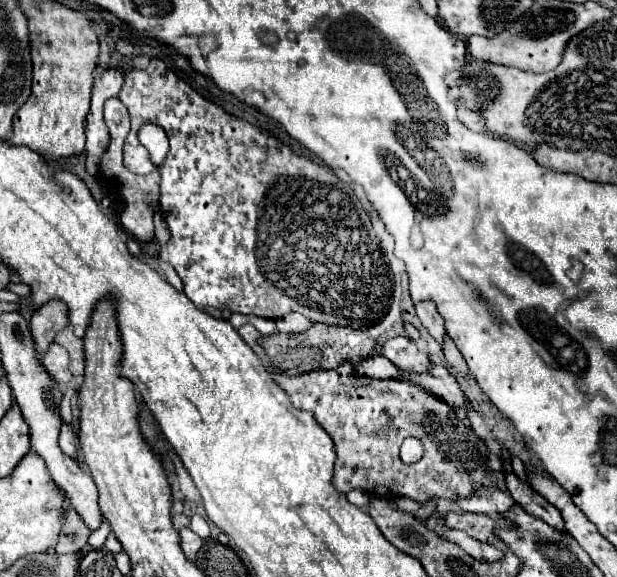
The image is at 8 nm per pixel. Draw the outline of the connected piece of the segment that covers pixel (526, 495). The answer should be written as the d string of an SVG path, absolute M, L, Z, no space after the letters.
M507 452L503 454L503 460L505 460L505 466L507 466L507 474L505 474L505 476L507 476L507 488L509 488L509 494L513 496L513 500L515 500L525 512L529 512L529 514L545 520L549 526L559 528L559 532L565 534L567 530L565 530L565 526L563 526L563 516L555 510L555 506L551 506L551 502L547 502L541 494L537 494L535 490L531 490L529 484L521 482L521 480L513 474L513 470L511 470L511 466L509 466L509 454L507 454Z

